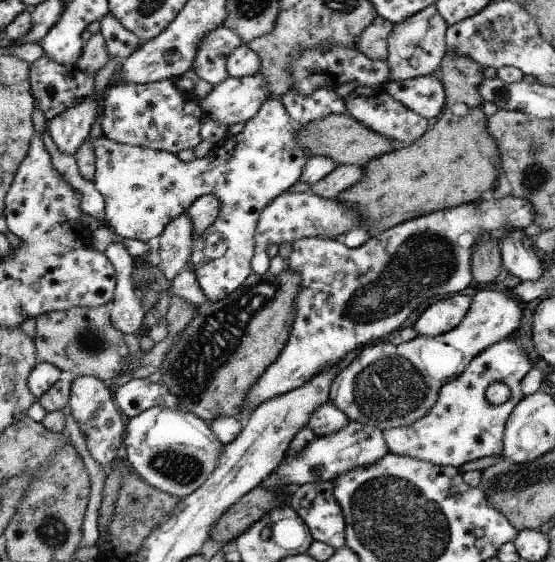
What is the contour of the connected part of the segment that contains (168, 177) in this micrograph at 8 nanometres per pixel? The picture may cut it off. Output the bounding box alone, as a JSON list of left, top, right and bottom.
[92,97,310,303]

